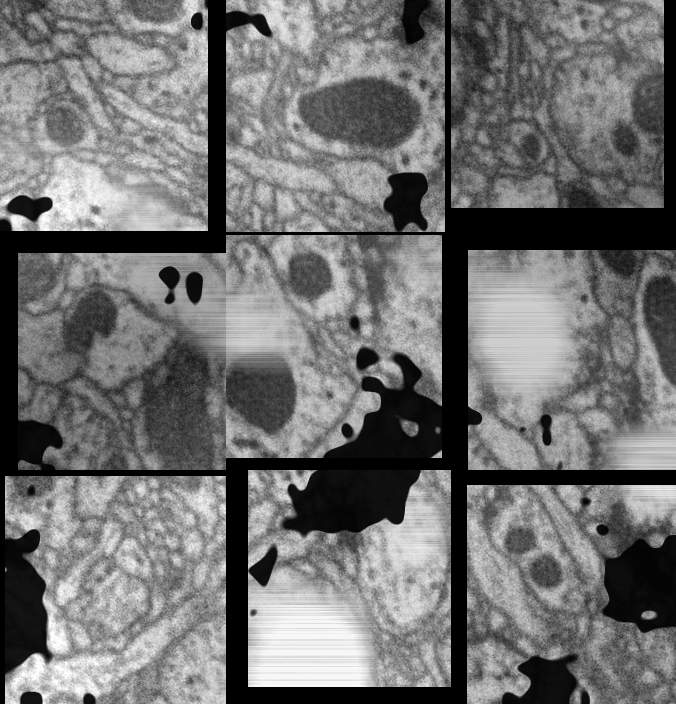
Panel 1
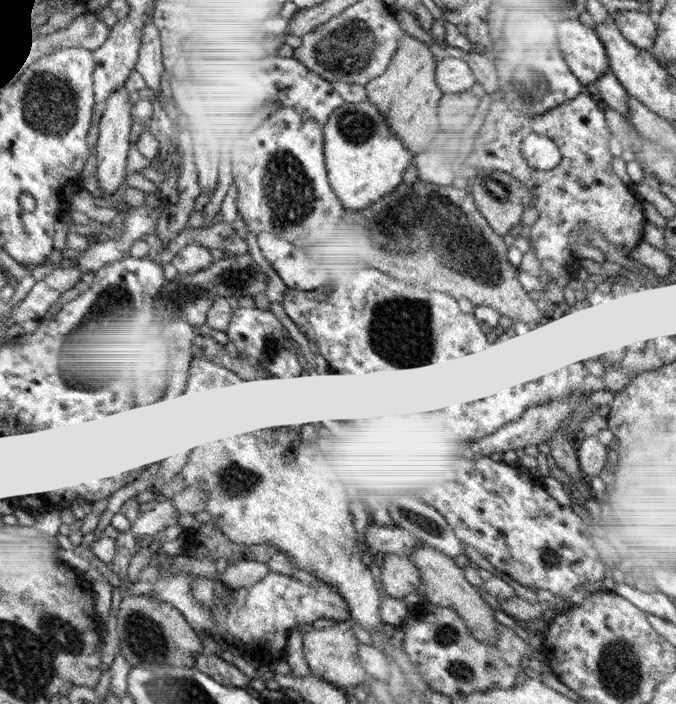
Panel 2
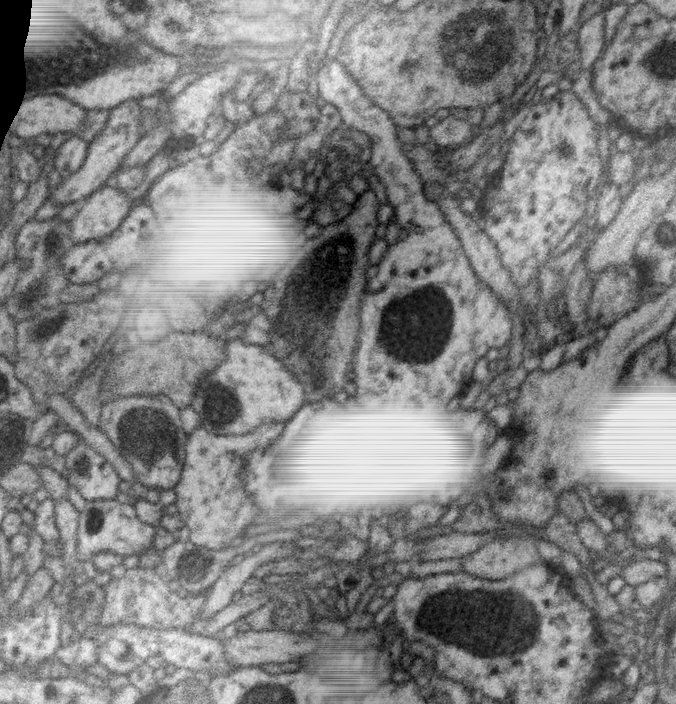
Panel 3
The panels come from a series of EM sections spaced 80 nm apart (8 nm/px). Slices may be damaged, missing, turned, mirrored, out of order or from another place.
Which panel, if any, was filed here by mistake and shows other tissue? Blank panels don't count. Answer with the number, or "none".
none

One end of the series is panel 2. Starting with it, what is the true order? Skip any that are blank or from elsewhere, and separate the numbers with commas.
2, 3, 1

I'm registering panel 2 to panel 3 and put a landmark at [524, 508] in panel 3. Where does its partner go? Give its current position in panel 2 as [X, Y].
[210, 448]

